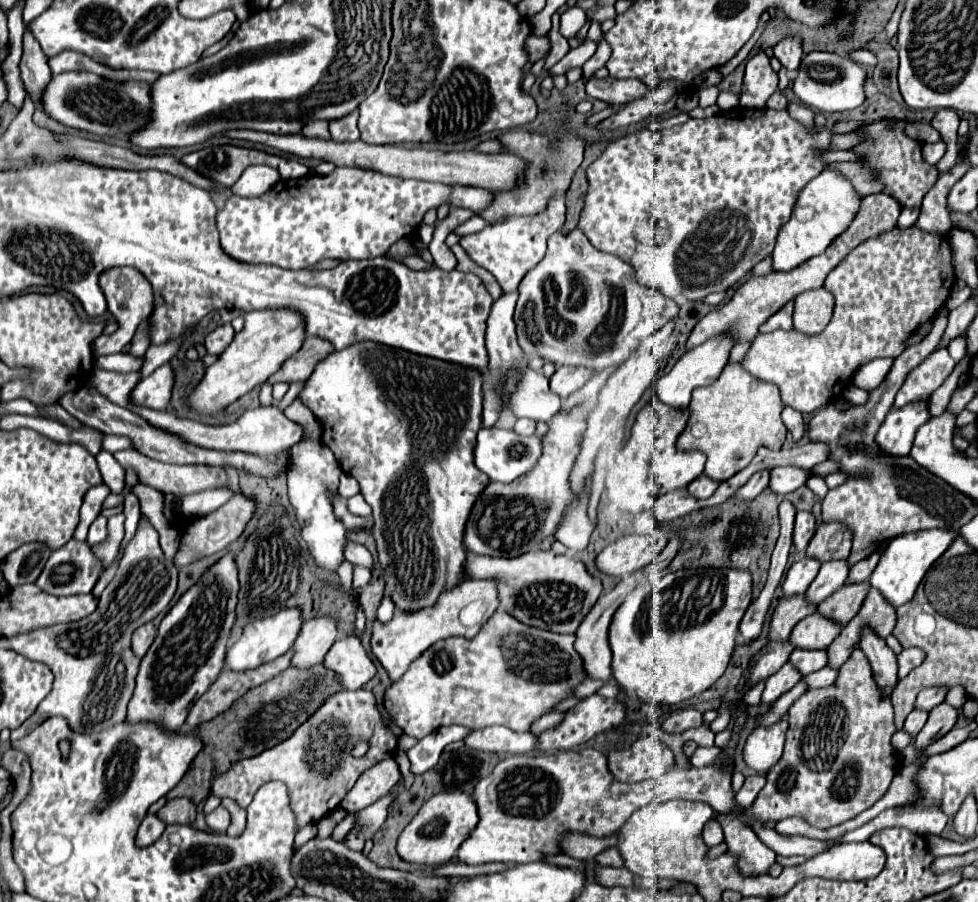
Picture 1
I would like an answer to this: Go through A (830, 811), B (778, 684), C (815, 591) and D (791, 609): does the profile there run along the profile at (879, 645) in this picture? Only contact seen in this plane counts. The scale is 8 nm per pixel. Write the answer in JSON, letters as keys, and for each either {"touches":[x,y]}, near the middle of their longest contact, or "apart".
{"A":{"touches":[872,672]},"B":"apart","C":"apart","D":"apart"}

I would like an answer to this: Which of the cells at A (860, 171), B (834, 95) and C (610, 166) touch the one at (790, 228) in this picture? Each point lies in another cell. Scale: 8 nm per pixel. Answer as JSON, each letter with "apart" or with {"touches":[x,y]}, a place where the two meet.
{"A":{"touches":[846,178]},"B":"apart","C":{"touches":[792,209]}}

